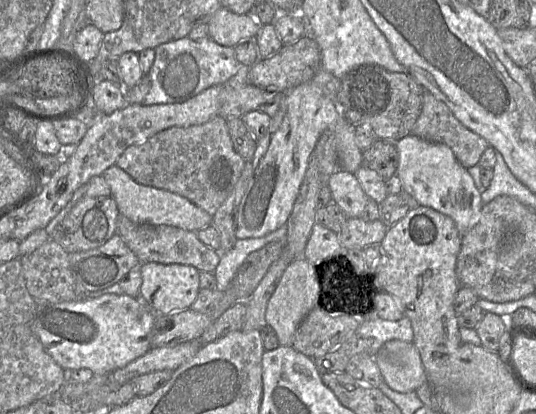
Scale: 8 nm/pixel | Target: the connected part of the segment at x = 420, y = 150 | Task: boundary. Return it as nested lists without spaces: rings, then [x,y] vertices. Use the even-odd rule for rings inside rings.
[[[412,134],[395,144],[399,154],[396,175],[401,181],[403,191],[411,195],[419,205],[430,207],[452,218],[461,236],[471,230],[481,217],[481,192],[475,186],[468,170],[458,162],[451,148]]]

